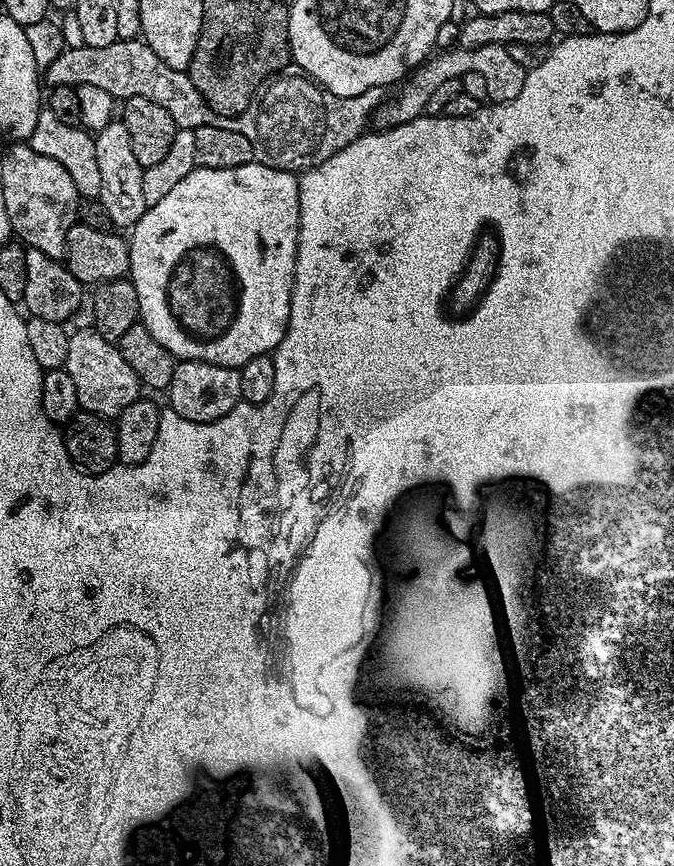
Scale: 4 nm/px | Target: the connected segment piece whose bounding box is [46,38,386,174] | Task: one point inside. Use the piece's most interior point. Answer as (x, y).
(294, 124)

